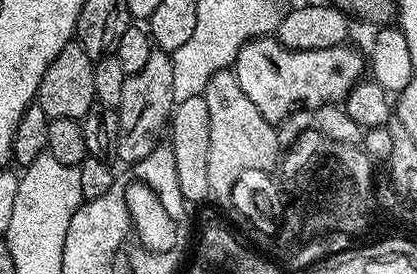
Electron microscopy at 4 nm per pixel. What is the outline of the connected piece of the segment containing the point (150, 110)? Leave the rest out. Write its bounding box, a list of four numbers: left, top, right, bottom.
[115,48,175,164]

